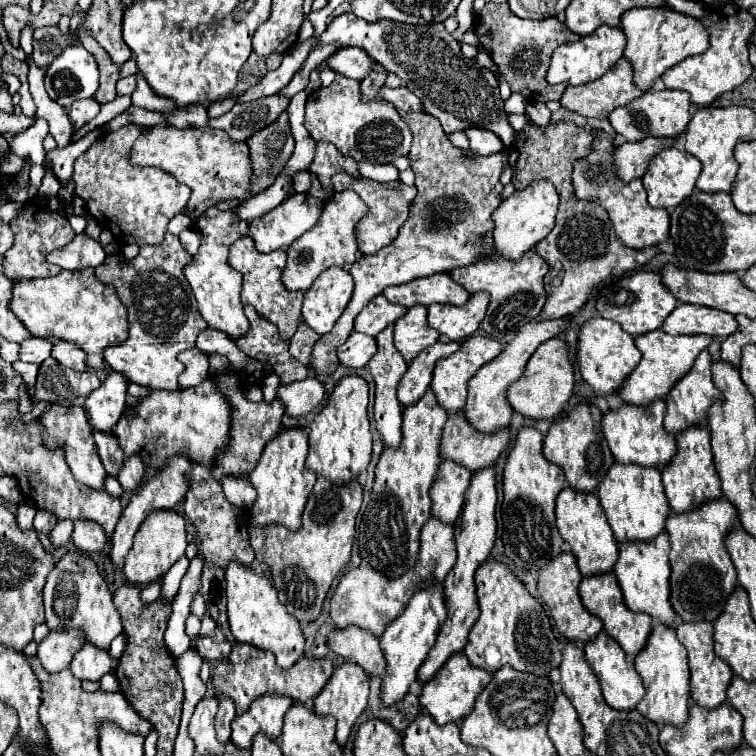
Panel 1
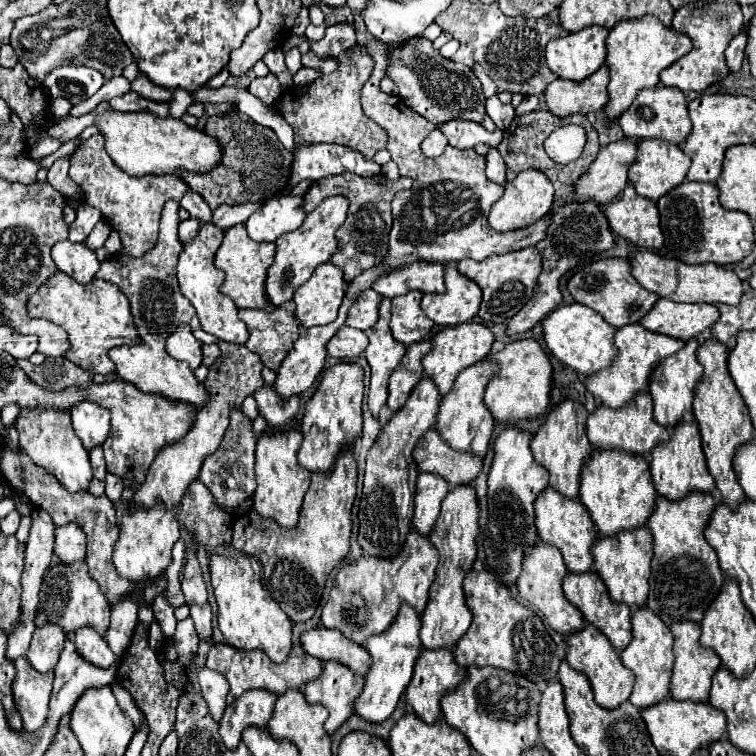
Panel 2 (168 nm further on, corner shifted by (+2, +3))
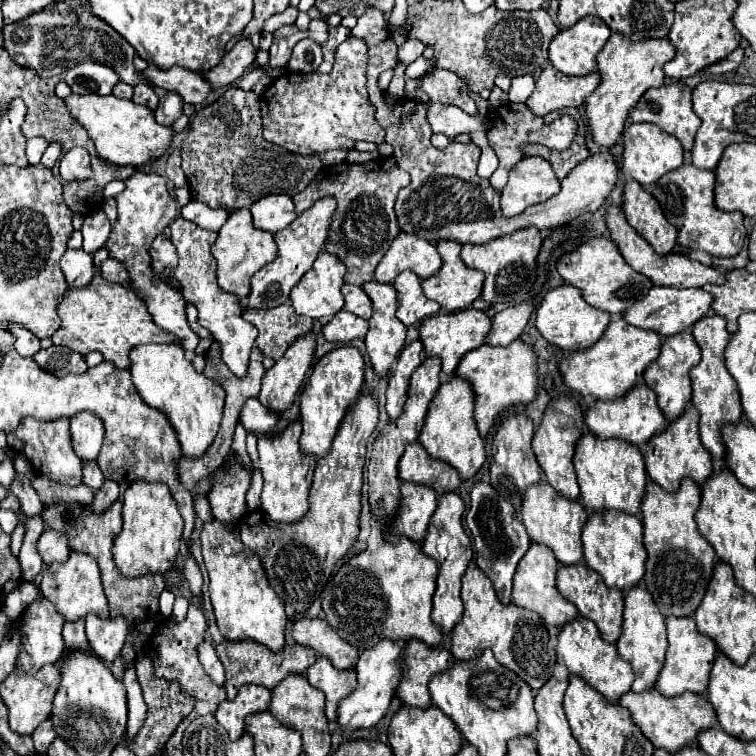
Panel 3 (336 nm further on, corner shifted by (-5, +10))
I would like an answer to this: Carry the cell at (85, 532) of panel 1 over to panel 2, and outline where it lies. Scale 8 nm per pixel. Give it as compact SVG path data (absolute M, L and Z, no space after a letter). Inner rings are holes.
M65 524L57 528L57 536L55 536L55 554L63 564L71 564L75 560L83 560L85 558L85 532L77 526L77 524Z

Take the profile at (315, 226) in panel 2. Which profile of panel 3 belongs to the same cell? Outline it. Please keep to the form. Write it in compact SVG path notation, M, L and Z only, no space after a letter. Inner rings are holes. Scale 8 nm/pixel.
M332 197L318 199L308 211L298 215L296 221L292 221L288 227L280 229L274 235L274 241L276 241L276 247L278 247L276 259L272 263L266 263L260 271L256 271L252 275L250 295L246 297L246 307L248 309L272 309L272 307L288 301L292 287L312 267L318 253L324 249L324 241L328 237L328 221L330 221L330 217L334 213L334 207L336 207L334 203L336 201L332 201Z

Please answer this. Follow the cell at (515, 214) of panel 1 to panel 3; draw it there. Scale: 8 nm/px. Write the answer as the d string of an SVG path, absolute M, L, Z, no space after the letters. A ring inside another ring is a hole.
M522 157L508 173L508 183L500 195L500 207L504 217L514 217L528 205L542 203L558 191L560 181L546 159Z

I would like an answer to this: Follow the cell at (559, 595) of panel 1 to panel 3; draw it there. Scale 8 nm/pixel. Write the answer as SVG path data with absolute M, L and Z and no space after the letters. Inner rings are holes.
M532 543L530 549L526 551L526 555L520 559L518 569L514 573L514 585L512 585L512 603L522 607L522 609L530 609L534 613L538 613L542 617L544 623L560 627L564 625L564 621L574 621L576 619L576 607L570 601L564 601L564 597L560 597L560 593L556 593L556 569L558 569L558 561L554 557L554 553L540 543Z

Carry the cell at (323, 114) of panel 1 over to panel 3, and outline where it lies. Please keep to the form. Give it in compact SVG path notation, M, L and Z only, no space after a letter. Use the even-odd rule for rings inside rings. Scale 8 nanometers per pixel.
M348 37L338 51L330 73L282 73L264 91L262 107L262 135L268 143L280 145L296 155L320 155L330 149L352 149L358 141L382 143L384 129L374 119L374 105L366 93L364 61L366 45Z

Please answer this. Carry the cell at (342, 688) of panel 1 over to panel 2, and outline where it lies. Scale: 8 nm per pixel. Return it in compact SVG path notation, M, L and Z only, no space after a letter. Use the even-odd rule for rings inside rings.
M329 660L323 664L323 674L305 686L305 698L309 704L321 704L329 710L329 718L325 722L327 734L333 734L351 714L353 702L361 694L365 678L361 674L351 672L345 664L337 660Z

